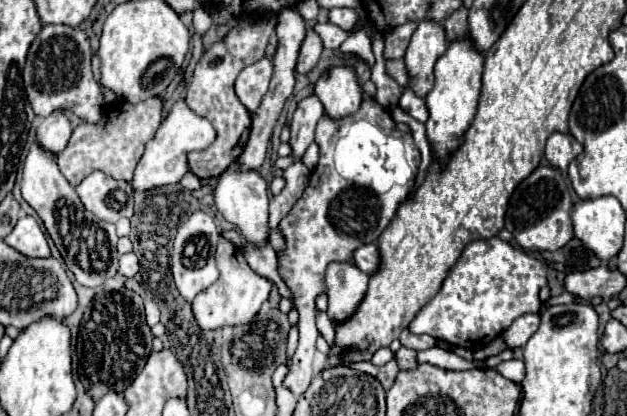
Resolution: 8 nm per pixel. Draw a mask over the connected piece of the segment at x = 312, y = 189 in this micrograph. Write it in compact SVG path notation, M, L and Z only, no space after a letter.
M323 116L319 120L317 132L315 132L315 142L319 144L319 164L313 170L311 180L309 180L303 196L297 200L297 204L291 208L291 212L279 222L279 228L283 230L285 240L287 240L285 254L279 256L279 274L285 280L285 284L291 288L291 292L295 296L295 306L299 310L299 346L297 346L295 356L293 356L293 366L283 380L283 386L289 388L297 396L307 390L307 386L315 374L327 370L322 366L324 365L322 364L324 363L323 360L321 360L322 353L316 348L319 330L315 326L315 300L319 294L327 292L327 286L325 286L327 266L331 262L355 264L353 252L367 242L377 242L377 238L383 234L383 230L391 224L399 204L407 198L407 196L385 196L385 192L373 192L373 188L369 188L369 184L353 184L353 180L345 180L345 176L337 174L337 170L333 168L333 144L337 142L337 132L341 132L341 124L345 124L345 120L333 122L333 120L329 120L329 116Z

